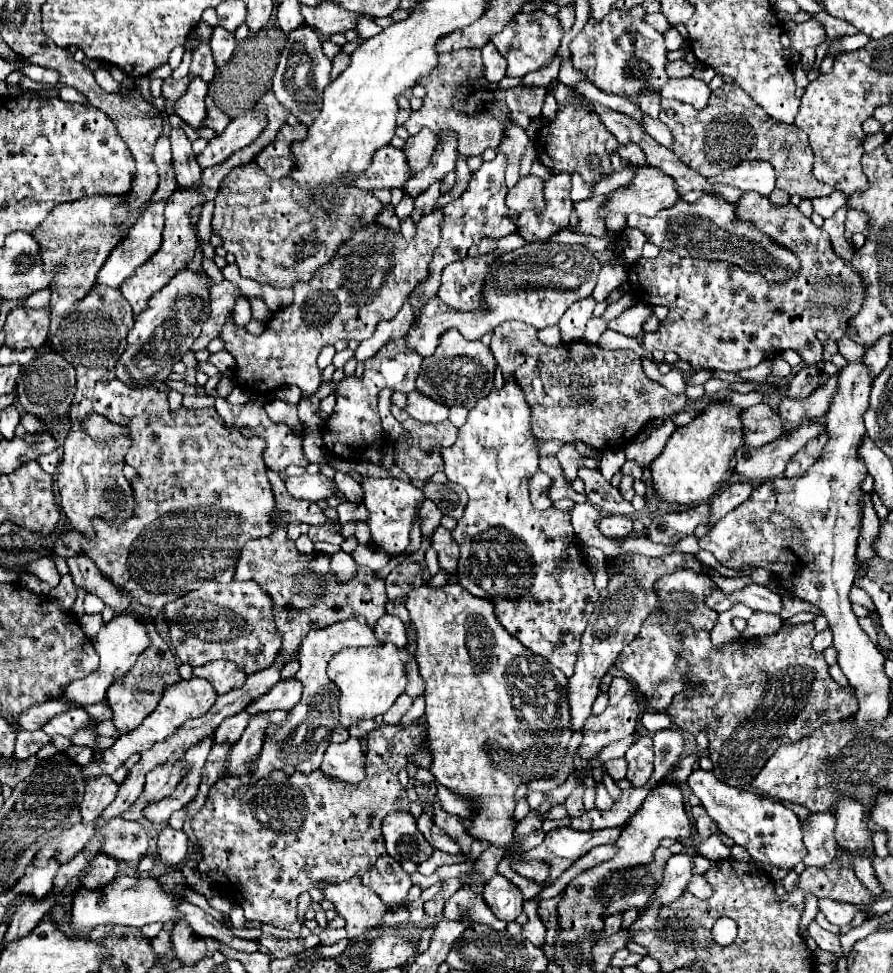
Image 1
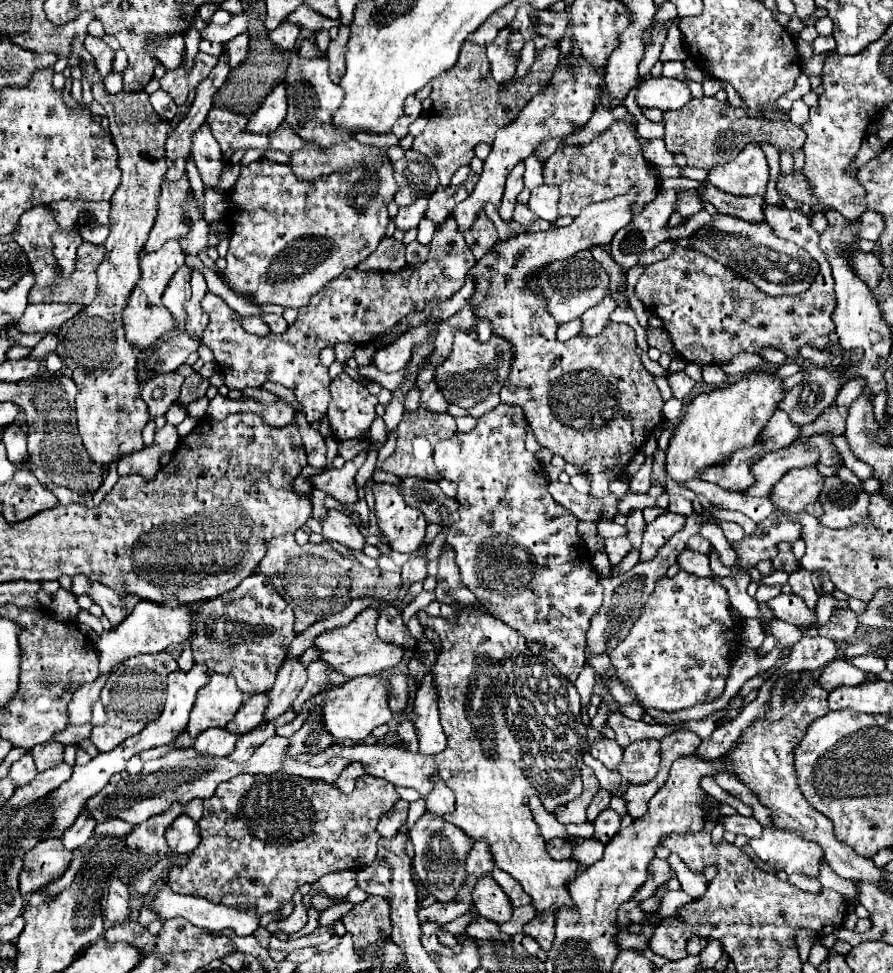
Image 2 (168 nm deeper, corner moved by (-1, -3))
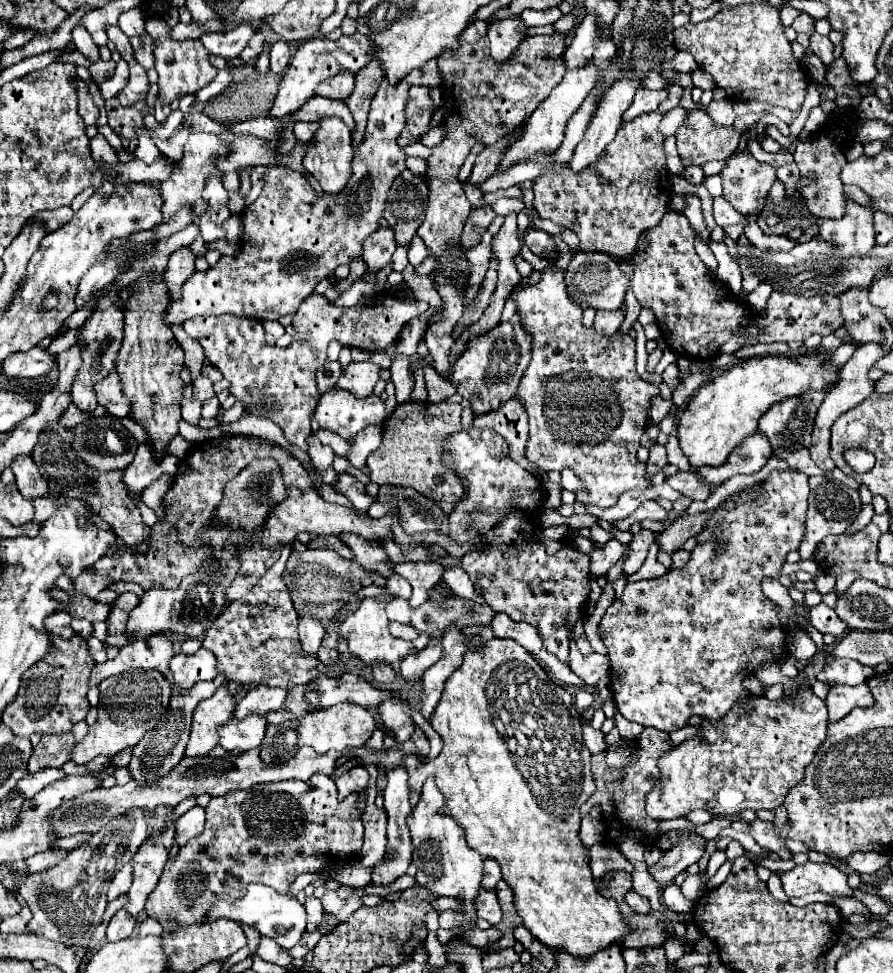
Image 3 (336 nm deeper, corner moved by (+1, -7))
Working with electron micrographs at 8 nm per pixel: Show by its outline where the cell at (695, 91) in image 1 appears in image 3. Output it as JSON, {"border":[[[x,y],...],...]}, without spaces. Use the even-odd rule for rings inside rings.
{"border":[[[639,88],[635,92],[635,98],[631,102],[631,106],[627,108],[627,112],[623,114],[623,122],[631,122],[633,118],[637,118],[643,112],[653,112],[657,110],[657,106],[667,98],[667,88],[663,90],[647,90],[647,88]]]}

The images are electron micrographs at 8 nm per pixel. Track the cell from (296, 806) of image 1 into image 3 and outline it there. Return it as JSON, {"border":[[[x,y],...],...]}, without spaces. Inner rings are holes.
{"border":[[[315,774],[307,782],[287,780],[277,784],[257,784],[255,788],[243,792],[229,792],[227,796],[211,798],[205,808],[207,822],[203,834],[189,840],[177,856],[167,860],[159,884],[147,896],[147,916],[159,920],[163,930],[175,932],[177,928],[205,922],[205,914],[217,900],[241,898],[251,882],[261,882],[277,892],[287,892],[289,884],[293,884],[293,880],[303,872],[325,872],[343,866],[349,856],[357,854],[363,842],[363,824],[361,812],[357,810],[357,798],[359,794],[351,794],[339,802],[335,782],[325,774]]]}

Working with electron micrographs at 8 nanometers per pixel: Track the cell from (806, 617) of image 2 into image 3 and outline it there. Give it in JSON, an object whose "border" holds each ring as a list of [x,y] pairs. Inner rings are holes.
{"border":[[[823,602],[819,606],[815,606],[815,608],[811,608],[811,624],[821,634],[831,634],[835,638],[839,638],[845,632],[845,628],[847,628],[847,624],[843,624],[837,618],[835,610],[829,608],[829,606],[825,606]]]}

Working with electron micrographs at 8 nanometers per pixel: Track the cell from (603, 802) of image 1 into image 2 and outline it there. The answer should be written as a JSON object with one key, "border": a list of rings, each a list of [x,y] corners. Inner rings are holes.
{"border":[[[605,808],[597,818],[595,818],[595,834],[593,838],[597,838],[599,842],[607,844],[617,832],[619,832],[619,824],[621,824],[621,816],[613,810],[613,808]]]}

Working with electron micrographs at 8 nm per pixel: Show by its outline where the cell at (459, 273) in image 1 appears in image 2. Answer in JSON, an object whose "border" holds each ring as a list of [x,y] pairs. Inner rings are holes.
{"border":[[[631,188],[627,194],[615,196],[611,200],[593,202],[583,208],[583,212],[565,228],[551,228],[547,232],[527,232],[505,242],[497,242],[475,266],[469,270],[469,276],[475,280],[475,292],[471,296],[473,314],[477,320],[489,320],[491,332],[501,336],[511,344],[513,364],[507,382],[501,388],[501,402],[517,404],[523,408],[529,426],[537,442],[543,448],[549,448],[553,454],[563,456],[569,462],[575,462],[579,472],[591,480],[591,496],[603,498],[609,494],[607,486],[613,478],[623,476],[623,468],[631,458],[641,450],[645,438],[663,422],[663,398],[653,380],[653,374],[641,364],[641,358],[635,354],[635,332],[624,323],[609,322],[603,332],[595,337],[575,336],[569,342],[555,340],[557,324],[549,312],[545,312],[545,302],[533,292],[525,292],[525,276],[537,272],[553,260],[565,260],[579,250],[591,250],[593,246],[607,246],[617,230],[625,228],[633,220],[637,188]]]}

